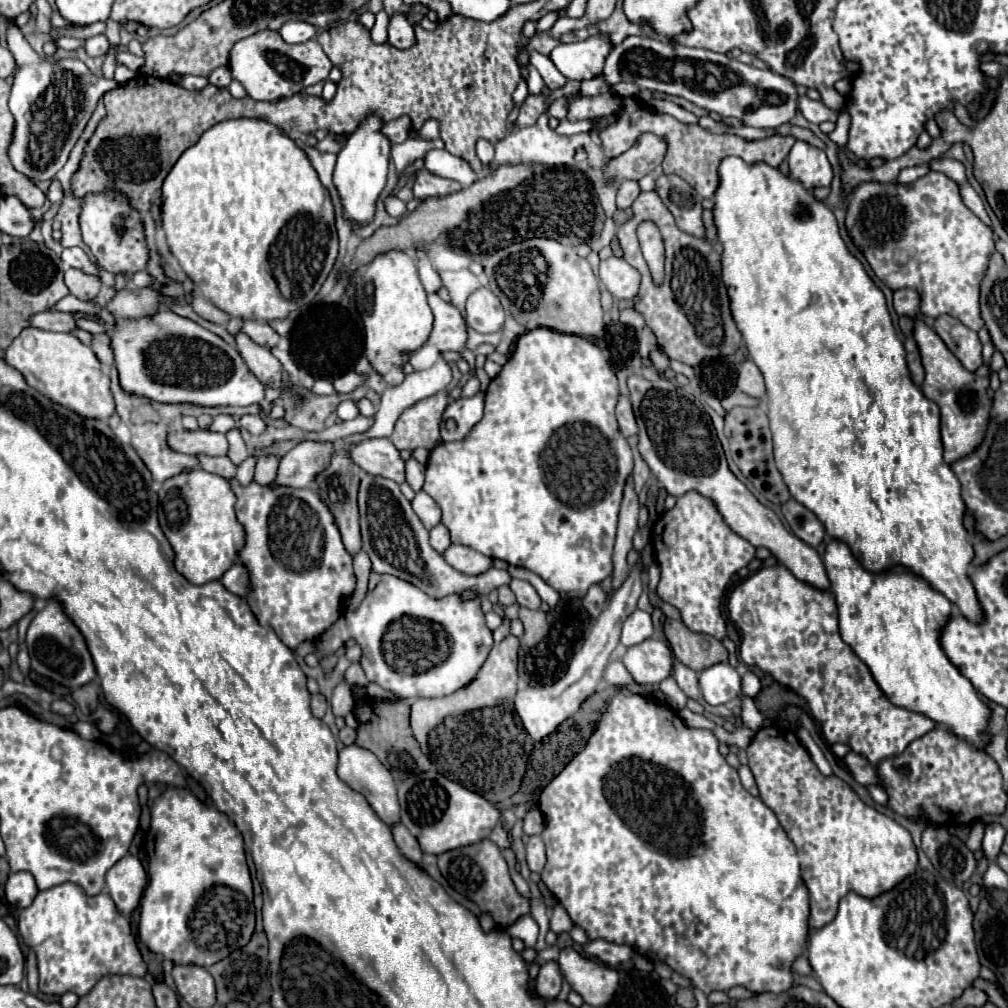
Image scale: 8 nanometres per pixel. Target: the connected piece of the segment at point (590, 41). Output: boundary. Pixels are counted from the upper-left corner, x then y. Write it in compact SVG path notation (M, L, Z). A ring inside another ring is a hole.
M595 34L583 42L557 46L551 52L551 60L565 78L591 80L601 72L605 64L605 56L609 56L611 50L613 50L613 44L609 36Z

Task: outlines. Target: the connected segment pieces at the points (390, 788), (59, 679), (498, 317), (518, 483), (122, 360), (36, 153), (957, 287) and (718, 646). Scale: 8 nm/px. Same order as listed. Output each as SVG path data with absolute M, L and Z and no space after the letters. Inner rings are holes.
M345 746L339 752L339 766L337 766L337 774L339 778L353 788L355 792L363 794L365 800L369 802L369 806L373 808L373 812L387 824L387 826L395 826L397 822L401 822L399 816L399 802L397 802L397 788L395 782L389 774L389 770L377 760L377 756L373 756L373 752L359 748L359 746Z
M49 600L47 606L33 618L27 630L27 648L31 658L31 668L39 676L45 676L61 686L67 688L81 688L89 684L97 674L91 660L91 654L87 650L87 644L77 630L77 626L67 618L61 604L57 600Z
M477 288L465 304L465 322L469 328L481 334L497 332L505 322L505 312L497 296L489 288Z
M535 328L523 334L517 340L515 354L507 360L503 370L491 380L485 392L485 416L481 418L481 422L475 424L475 428L463 442L441 442L429 456L423 490L427 490L427 494L441 506L443 524L451 534L451 542L475 548L477 552L489 558L505 560L511 566L527 568L539 574L561 596L569 596L569 598L577 598L577 596L583 598L591 584L599 584L601 580L611 576L613 570L611 554L613 554L615 530L617 530L615 520L619 516L623 488L627 484L627 478L633 474L633 452L627 440L621 436L615 420L617 396L619 396L617 378L611 372L601 350L591 340L581 336L571 336L571 334L559 334L549 328Z
M161 310L155 316L139 320L121 320L109 336L115 350L115 364L119 368L119 382L125 392L147 396L155 402L191 402L199 406L251 406L265 400L265 384L253 376L231 344L171 310Z
M7 20L7 46L19 66L13 76L15 80L9 98L9 110L15 118L13 140L9 142L9 160L17 172L29 176L33 182L53 180L53 176L65 166L71 148L97 106L97 100L105 92L117 88L119 82L91 74L81 60L41 60L27 44L15 20Z
M929 172L913 184L863 182L849 198L845 228L883 284L891 290L911 288L919 294L919 312L923 316L951 314L967 328L981 330L985 326L979 308L979 286L985 278L989 256L995 252L995 242L991 230L963 204L959 186L951 178L941 172Z
M665 620L663 632L673 654L677 654L675 658L679 658L685 666L689 666L695 672L701 672L719 662L727 662L727 650L719 640L691 632L681 620ZM703 638L709 640L709 650L701 650Z

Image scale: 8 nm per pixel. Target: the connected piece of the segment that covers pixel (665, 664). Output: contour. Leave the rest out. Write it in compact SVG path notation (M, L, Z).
M649 638L629 648L623 656L623 664L635 682L659 684L669 676L673 656L667 642L659 638Z

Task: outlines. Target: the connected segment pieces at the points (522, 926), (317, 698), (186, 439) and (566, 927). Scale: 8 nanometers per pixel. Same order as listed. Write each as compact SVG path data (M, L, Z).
M527 914L527 916L521 916L521 920L517 920L507 932L509 932L509 936L521 938L527 948L535 948L539 926L537 926L537 922L531 918L531 914Z
M313 694L311 696L311 712L313 716L317 718L323 718L325 716L325 710L327 710L327 700L323 694Z
M179 430L167 436L169 448L181 454L209 454L209 456L225 456L227 454L227 438L225 434L209 432L209 430Z
M557 904L551 912L551 930L555 934L561 934L561 932L569 932L573 928L573 922L569 918L569 914L565 912L565 908L561 904Z

